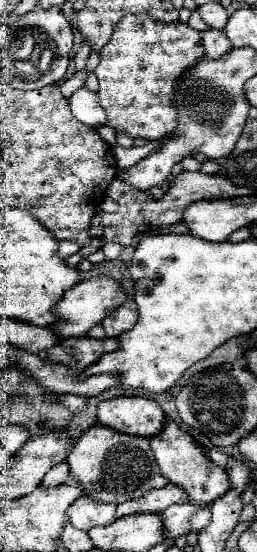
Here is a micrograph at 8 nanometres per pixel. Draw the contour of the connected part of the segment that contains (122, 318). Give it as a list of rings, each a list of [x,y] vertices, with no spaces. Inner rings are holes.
[[[129,297],[119,309],[111,313],[111,317],[105,319],[105,333],[107,337],[119,337],[121,333],[129,331],[137,323],[137,305]]]

